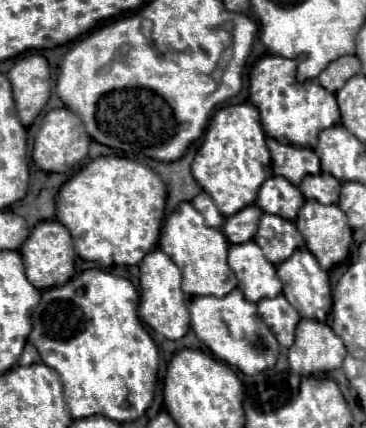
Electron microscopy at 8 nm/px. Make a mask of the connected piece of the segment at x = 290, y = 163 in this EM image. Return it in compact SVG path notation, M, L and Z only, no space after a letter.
M267 137L267 147L271 151L273 175L281 175L293 181L293 185L299 185L305 175L317 175L321 171L319 157L313 149L285 145L273 137Z

